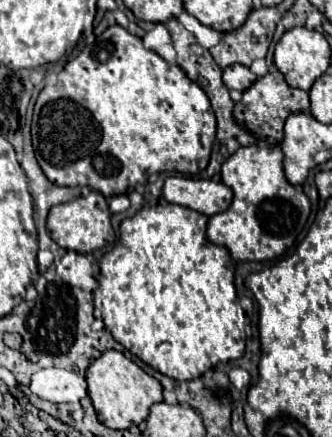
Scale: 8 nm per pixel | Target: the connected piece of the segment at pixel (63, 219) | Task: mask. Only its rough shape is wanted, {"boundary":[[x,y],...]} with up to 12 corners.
{"boundary":[[92,191],[50,209],[50,237],[68,251],[114,243],[110,209]]}

